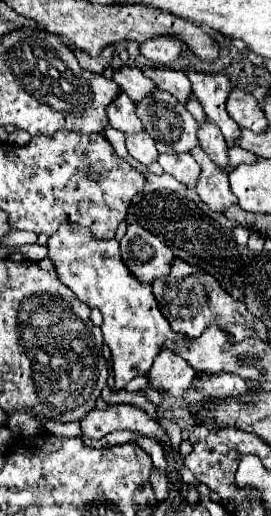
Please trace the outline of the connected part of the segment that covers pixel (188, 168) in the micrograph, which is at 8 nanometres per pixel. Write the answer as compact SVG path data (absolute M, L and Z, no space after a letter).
M160 154L156 158L156 162L164 168L166 174L174 176L178 182L194 188L198 174L200 174L200 166L196 164L196 160L190 154Z

